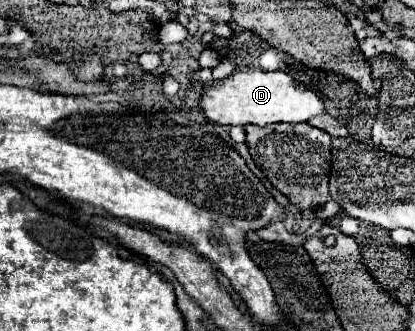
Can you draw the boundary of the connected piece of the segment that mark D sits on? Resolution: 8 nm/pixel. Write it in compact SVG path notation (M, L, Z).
M246 69L234 71L232 75L206 83L200 95L200 111L206 115L208 121L220 125L272 125L278 121L286 123L300 123L308 121L310 117L324 111L320 97L310 91L306 85L300 85L290 75L282 71L260 71L260 69Z

